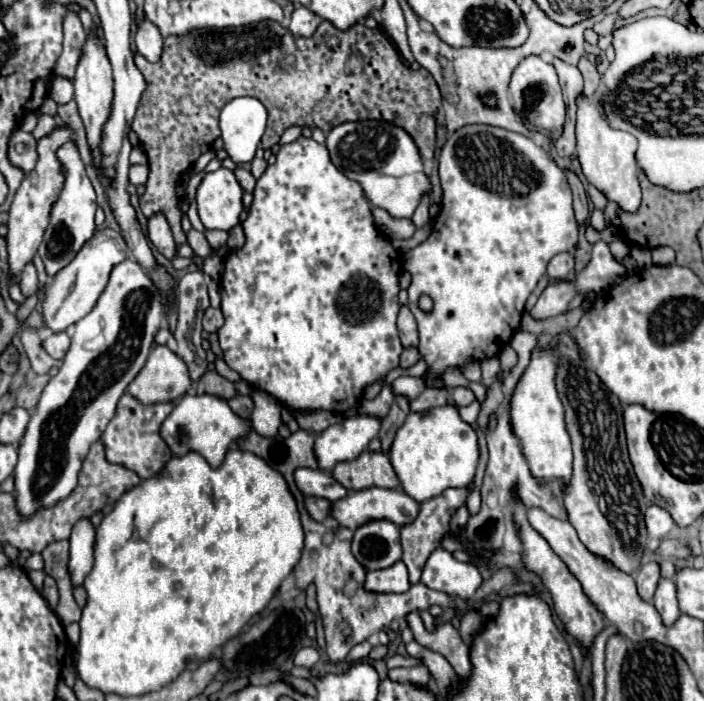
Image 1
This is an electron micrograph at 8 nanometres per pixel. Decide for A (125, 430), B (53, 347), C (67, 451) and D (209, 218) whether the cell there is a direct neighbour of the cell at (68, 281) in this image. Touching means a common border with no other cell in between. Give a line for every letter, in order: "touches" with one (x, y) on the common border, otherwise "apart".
A: apart
B: touches (57, 332)
C: touches (103, 289)
D: apart

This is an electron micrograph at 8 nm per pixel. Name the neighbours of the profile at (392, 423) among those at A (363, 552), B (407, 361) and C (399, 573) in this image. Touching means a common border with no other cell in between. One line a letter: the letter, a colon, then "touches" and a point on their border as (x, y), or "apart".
A: apart
B: apart
C: apart

